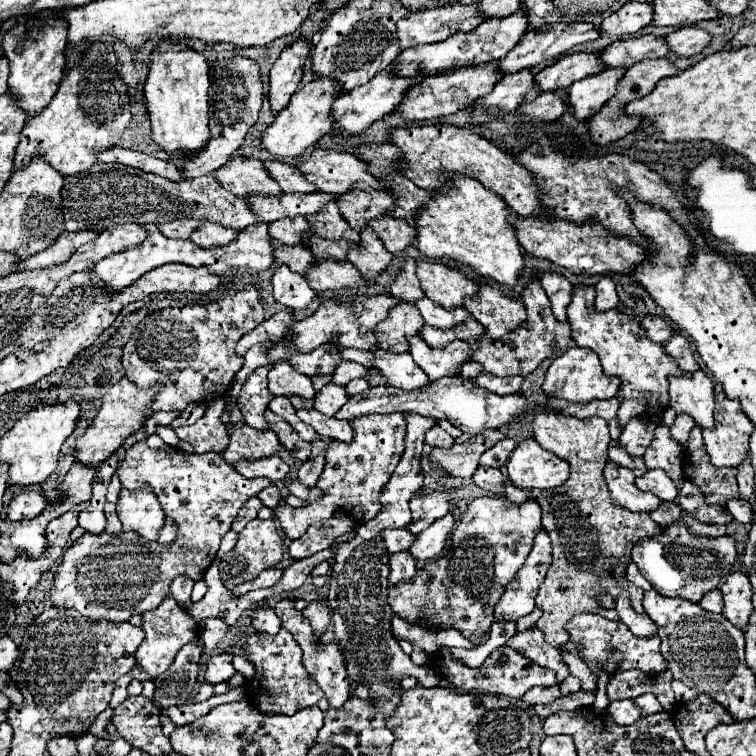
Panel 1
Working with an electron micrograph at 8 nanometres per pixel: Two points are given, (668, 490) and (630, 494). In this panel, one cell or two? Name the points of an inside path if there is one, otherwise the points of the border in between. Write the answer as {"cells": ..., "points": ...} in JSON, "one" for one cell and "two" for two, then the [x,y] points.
{"cells":"two","points":[[637,478],[635,484],[640,491],[654,493],[654,495],[657,495],[665,502]]}

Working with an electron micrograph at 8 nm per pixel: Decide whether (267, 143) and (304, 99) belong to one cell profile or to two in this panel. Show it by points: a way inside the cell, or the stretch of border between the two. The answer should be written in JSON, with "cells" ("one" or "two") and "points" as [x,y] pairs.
{"cells":"one","points":[[280,136]]}

